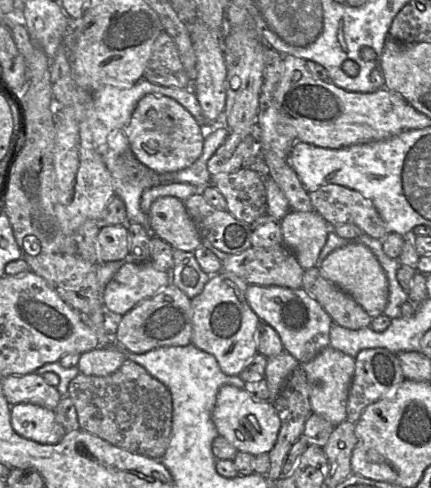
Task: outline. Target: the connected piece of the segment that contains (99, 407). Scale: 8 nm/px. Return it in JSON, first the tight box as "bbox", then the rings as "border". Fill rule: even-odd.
{"bbox":[68,358,172,460],"border":[[[126,358],[115,372],[106,376],[88,376],[79,372],[69,383],[68,395],[76,408],[80,430],[87,431],[130,453],[155,460],[162,459],[171,435],[172,397],[167,387],[141,365]]]}

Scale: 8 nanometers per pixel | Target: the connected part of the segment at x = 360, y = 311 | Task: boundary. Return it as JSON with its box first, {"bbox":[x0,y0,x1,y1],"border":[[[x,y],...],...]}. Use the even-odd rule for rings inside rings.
{"bbox":[302,266,372,330],"border":[[[317,266],[305,270],[302,288],[319,302],[334,323],[353,330],[370,327],[372,317],[349,294],[325,279]]]}

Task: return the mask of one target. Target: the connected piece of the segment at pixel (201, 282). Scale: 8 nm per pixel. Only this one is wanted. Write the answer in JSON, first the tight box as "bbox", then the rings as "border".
{"bbox":[169,249,210,299],"border":[[[173,249],[172,254],[173,267],[169,272],[171,284],[192,299],[202,292],[210,276],[200,268],[193,252]]]}

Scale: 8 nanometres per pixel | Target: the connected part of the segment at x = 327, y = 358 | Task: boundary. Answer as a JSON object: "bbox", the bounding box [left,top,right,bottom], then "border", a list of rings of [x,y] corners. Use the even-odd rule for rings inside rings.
{"bbox":[300,346,355,427],"border":[[[328,346],[307,363],[300,364],[310,387],[313,413],[328,420],[334,427],[347,419],[347,403],[355,371],[355,357]]]}

